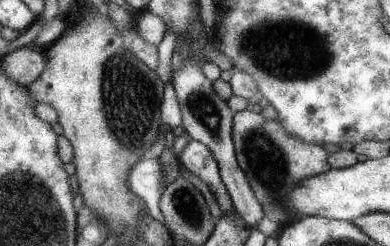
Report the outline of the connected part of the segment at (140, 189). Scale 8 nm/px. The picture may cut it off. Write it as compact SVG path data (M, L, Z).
M160 158L141 160L128 177L131 192L142 197L149 206L151 215L162 221L168 228L167 220L160 208L163 192L167 187L164 180L164 168Z

